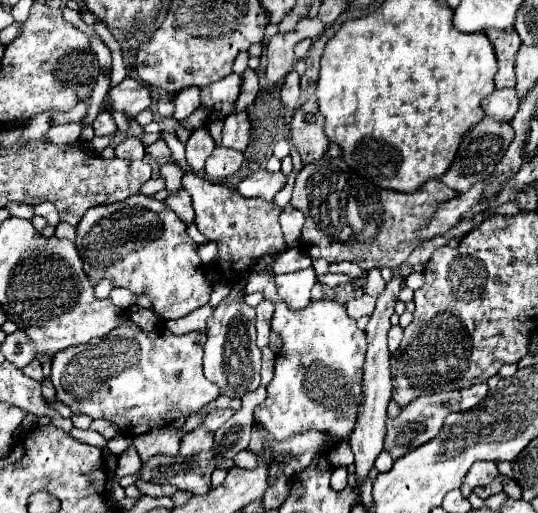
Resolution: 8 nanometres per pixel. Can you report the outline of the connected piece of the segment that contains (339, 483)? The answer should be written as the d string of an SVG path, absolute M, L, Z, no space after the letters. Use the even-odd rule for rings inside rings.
M346 468L334 470L334 472L332 472L332 488L334 488L336 492L340 492L340 490L344 490L346 486L348 486L348 472L346 472Z

